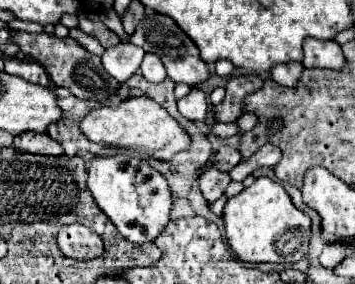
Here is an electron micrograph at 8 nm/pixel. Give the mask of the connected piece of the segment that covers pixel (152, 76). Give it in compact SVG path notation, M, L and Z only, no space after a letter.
M145 53L145 59L141 63L141 73L151 83L161 83L167 77L161 59L159 57L153 57L153 53Z

